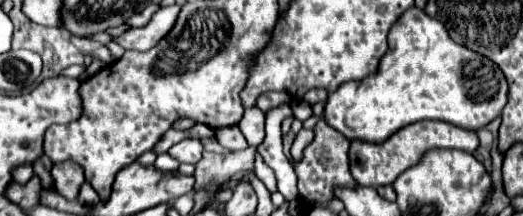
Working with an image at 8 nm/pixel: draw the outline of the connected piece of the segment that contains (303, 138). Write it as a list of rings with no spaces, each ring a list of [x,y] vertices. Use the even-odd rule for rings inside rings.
[[[302,129],[302,131],[296,135],[296,139],[294,139],[294,143],[292,143],[292,149],[290,149],[290,161],[292,161],[294,165],[302,159],[304,149],[312,143],[312,139],[314,139],[314,133],[308,131],[308,129]]]

